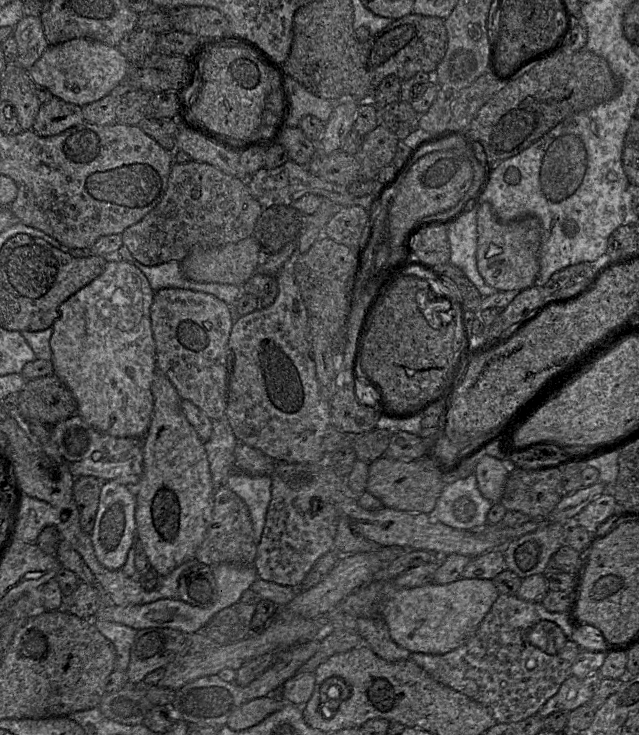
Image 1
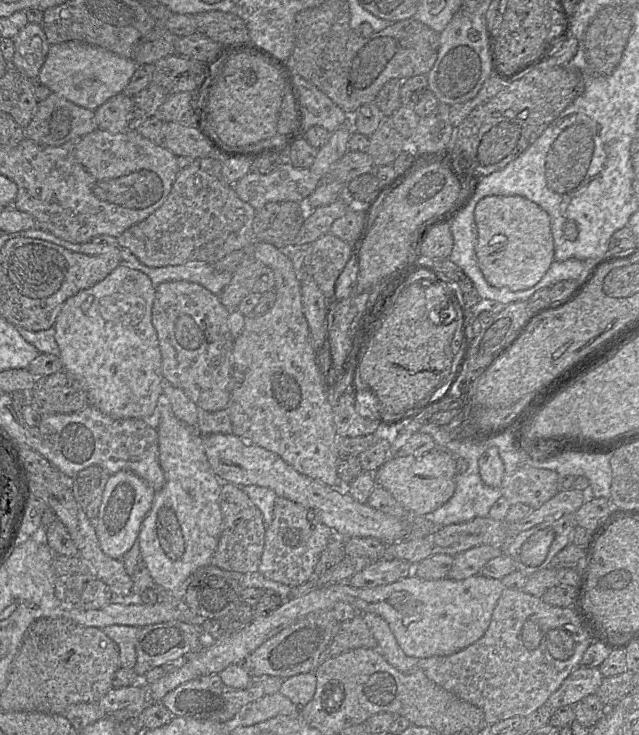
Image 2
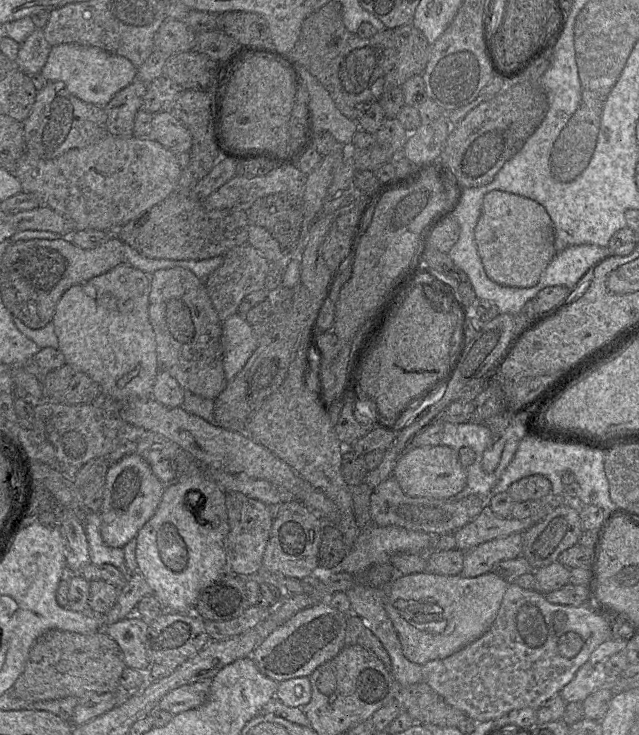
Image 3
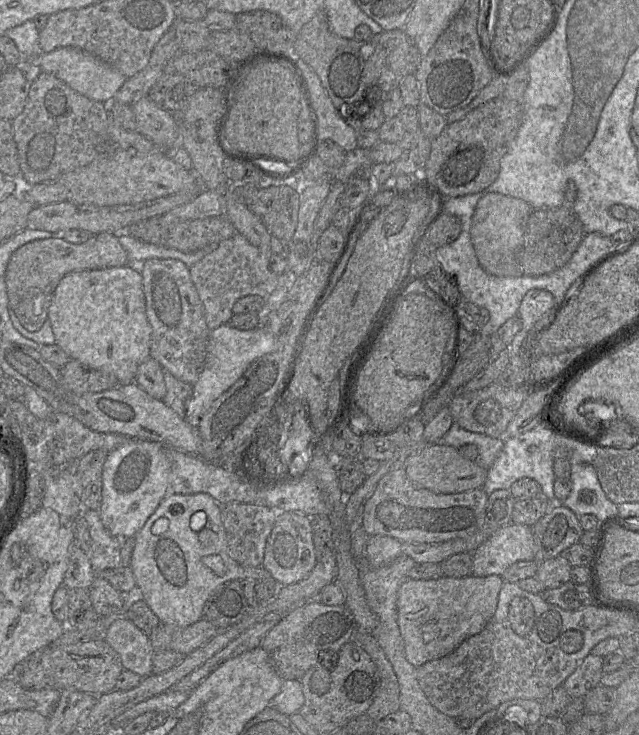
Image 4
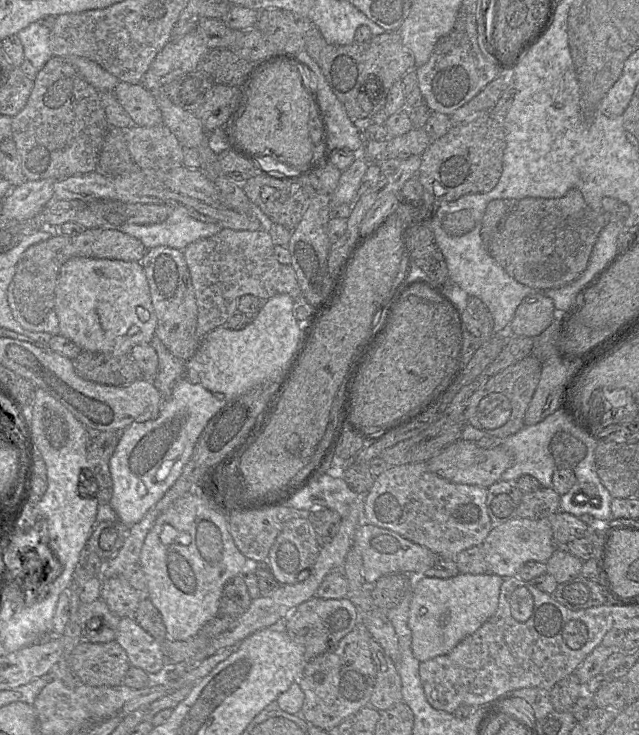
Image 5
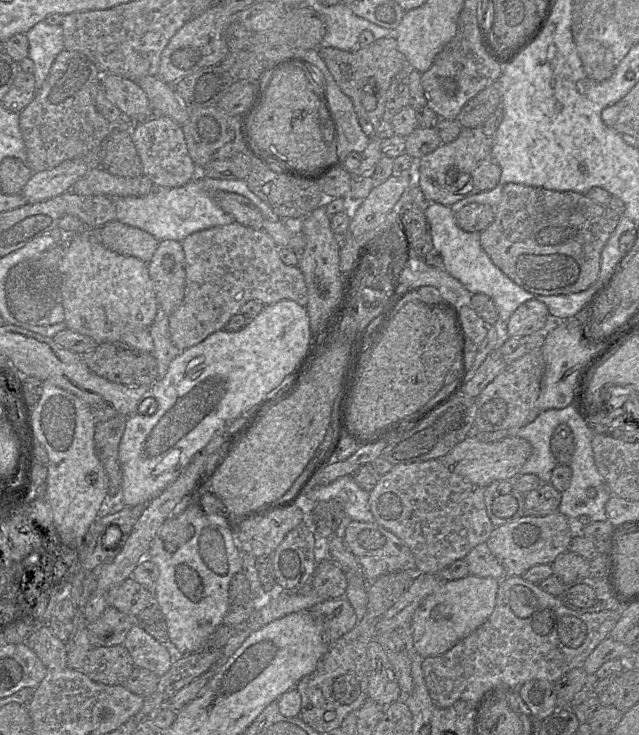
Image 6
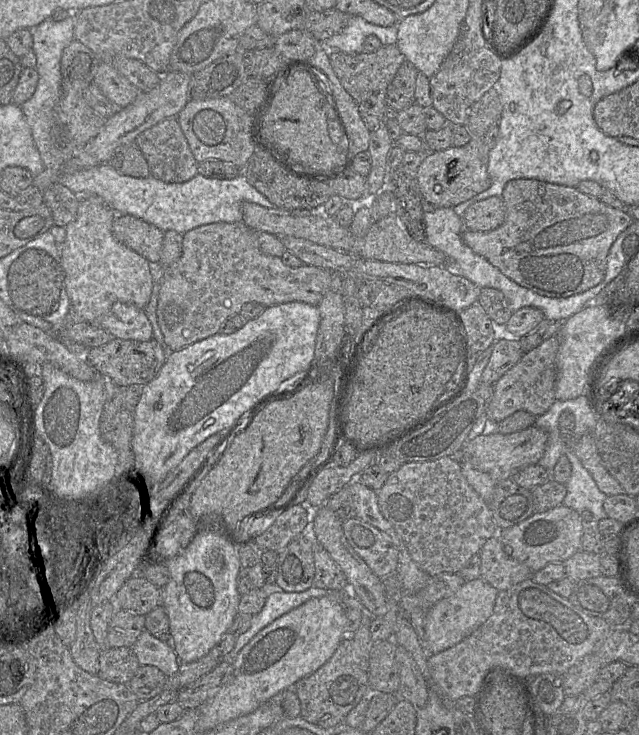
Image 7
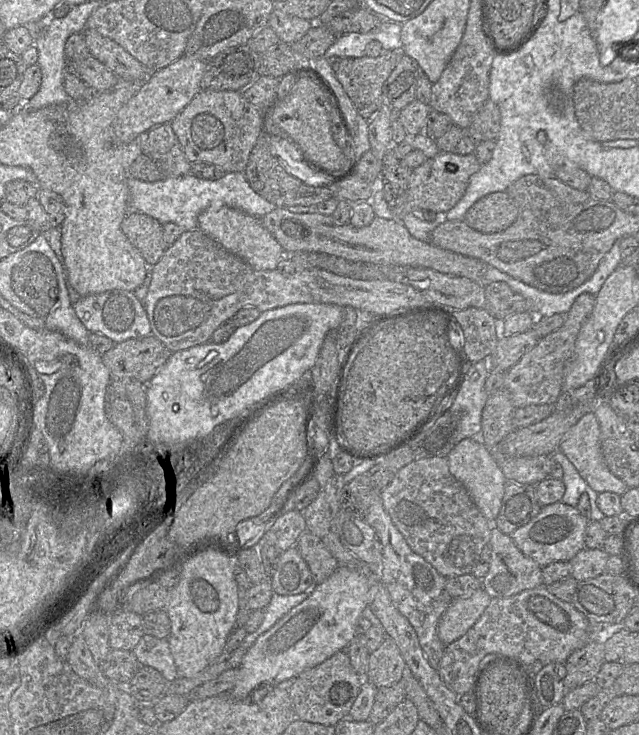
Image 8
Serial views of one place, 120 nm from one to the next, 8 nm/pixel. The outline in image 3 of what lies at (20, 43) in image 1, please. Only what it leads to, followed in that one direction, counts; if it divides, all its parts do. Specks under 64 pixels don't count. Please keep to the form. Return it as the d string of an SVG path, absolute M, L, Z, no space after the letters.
M36 28L20 44L15 67L27 75L40 73L47 62L51 45L47 42L42 28Z

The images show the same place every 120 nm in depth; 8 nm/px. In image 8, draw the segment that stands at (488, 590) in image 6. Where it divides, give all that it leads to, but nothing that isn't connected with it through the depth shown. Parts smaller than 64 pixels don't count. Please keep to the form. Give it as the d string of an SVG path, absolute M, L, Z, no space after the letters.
M483 587L471 595L454 598L441 616L437 625L437 635L444 645L463 636L480 618L491 601Z

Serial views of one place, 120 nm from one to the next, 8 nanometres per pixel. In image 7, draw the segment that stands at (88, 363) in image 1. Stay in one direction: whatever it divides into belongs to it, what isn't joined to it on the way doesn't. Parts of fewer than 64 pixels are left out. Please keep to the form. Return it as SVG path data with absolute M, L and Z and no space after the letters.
M80 195L76 217L65 226L65 240L59 248L64 286L72 307L72 323L95 324L95 320L115 302L144 309L150 300L153 264L114 237L112 224L116 216L117 213L100 197Z

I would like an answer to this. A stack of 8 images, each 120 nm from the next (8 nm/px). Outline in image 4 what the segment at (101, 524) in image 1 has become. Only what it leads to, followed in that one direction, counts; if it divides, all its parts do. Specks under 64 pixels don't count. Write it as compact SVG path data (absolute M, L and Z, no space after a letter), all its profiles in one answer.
M127 438L108 454L102 470L99 514L112 536L120 539L135 536L170 491L171 463L166 447L154 441Z

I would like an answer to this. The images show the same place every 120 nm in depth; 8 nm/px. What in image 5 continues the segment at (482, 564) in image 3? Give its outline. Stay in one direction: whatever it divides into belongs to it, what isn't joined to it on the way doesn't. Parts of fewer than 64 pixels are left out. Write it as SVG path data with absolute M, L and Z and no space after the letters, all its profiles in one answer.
M515 518L498 526L493 526L480 545L488 566L488 573L509 578L529 561L546 563L557 549L549 518Z

